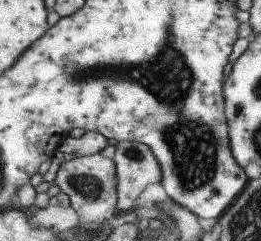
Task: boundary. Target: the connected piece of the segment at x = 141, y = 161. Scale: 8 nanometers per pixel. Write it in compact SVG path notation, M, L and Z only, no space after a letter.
M119 143L115 163L119 173L119 211L131 211L147 185L163 181L163 165L147 143Z

